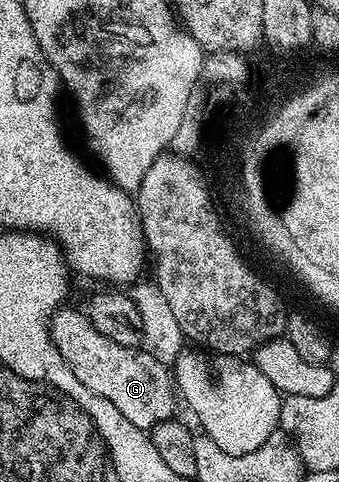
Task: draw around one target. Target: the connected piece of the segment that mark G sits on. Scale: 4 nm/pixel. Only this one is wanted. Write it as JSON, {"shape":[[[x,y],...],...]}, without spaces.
{"shape":[[[67,309],[55,311],[49,329],[57,352],[61,352],[73,376],[77,376],[89,392],[97,392],[97,396],[109,400],[109,404],[138,430],[149,432],[161,422],[172,421],[176,417],[177,390],[168,367],[142,349],[122,346],[109,340],[109,336],[101,336],[82,309]]]}

